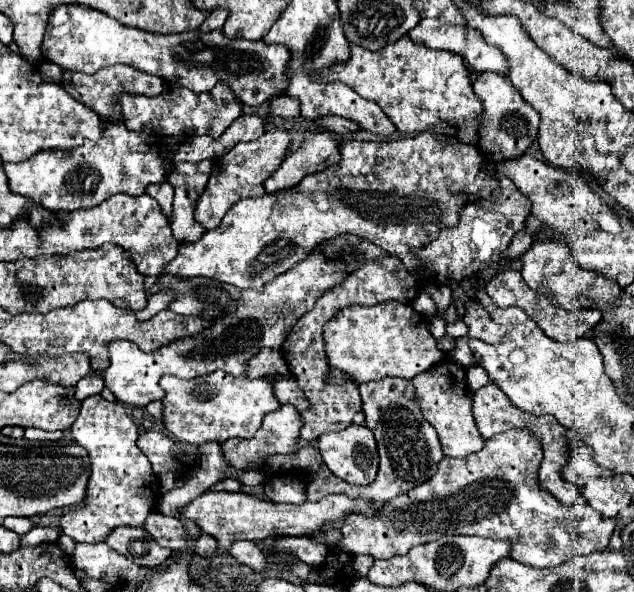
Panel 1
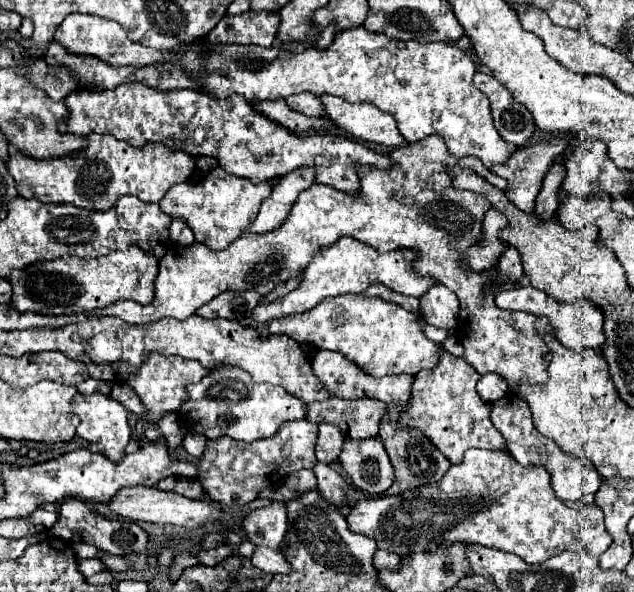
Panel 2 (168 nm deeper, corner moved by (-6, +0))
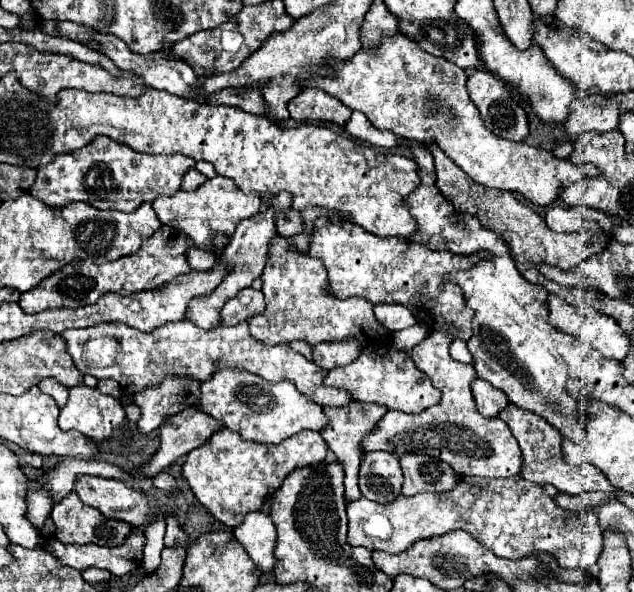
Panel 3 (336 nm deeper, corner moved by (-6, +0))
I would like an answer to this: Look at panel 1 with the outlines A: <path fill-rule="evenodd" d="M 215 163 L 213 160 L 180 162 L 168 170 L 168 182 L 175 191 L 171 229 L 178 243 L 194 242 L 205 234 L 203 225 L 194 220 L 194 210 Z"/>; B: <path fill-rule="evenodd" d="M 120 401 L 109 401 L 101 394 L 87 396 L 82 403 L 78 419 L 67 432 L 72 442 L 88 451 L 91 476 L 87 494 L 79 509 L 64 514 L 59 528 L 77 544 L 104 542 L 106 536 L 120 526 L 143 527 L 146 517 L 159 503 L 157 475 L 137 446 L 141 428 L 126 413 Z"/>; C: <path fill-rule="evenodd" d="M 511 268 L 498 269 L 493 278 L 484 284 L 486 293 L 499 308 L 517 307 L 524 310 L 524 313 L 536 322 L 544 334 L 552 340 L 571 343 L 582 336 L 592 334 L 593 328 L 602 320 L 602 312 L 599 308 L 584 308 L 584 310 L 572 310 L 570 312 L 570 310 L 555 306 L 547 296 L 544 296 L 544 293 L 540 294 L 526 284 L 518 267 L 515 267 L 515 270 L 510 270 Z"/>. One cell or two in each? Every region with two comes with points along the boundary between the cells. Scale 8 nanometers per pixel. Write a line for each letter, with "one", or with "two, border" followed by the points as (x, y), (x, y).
A: one
B: one
C: one

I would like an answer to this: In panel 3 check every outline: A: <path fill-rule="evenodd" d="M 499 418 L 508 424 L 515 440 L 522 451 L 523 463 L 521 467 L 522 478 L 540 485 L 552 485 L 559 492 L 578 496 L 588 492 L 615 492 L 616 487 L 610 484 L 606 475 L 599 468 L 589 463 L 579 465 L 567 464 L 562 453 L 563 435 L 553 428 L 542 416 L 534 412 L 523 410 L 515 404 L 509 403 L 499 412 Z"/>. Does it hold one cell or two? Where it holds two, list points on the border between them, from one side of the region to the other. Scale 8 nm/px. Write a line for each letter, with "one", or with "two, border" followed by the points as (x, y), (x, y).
A: one

